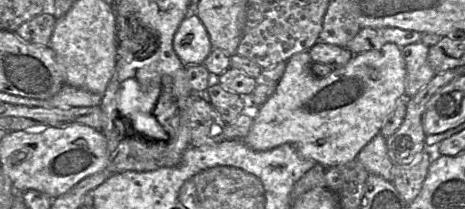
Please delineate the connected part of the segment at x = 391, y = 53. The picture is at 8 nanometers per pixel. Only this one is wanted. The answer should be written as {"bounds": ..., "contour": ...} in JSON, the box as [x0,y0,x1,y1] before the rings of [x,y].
{"bounds":[243,42,406,166],"contour":[[[385,42],[379,50],[355,54],[345,66],[334,68],[326,77],[317,77],[314,75],[311,70],[312,63],[313,61],[308,51],[296,53],[287,60],[285,71],[281,79],[277,82],[275,92],[262,106],[253,112],[254,120],[252,126],[248,134],[243,138],[243,141],[255,151],[268,151],[285,143],[289,143],[297,148],[303,158],[314,160],[317,164],[325,166],[344,165],[355,160],[359,152],[380,133],[382,126],[394,111],[396,102],[401,98],[405,98],[406,64],[401,53],[401,48],[395,43]]]}

